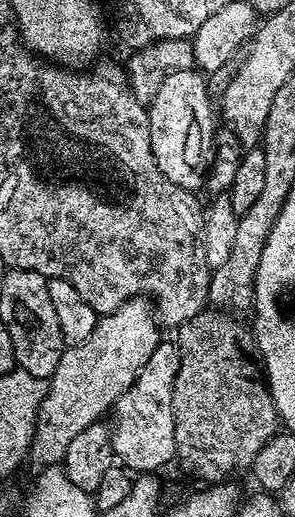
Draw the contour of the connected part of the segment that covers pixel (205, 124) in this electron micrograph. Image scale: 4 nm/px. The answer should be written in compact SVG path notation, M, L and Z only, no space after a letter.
M196 68L175 71L163 79L147 105L155 163L159 163L159 171L163 171L171 183L190 191L206 188L215 148L215 105L209 102L209 89L204 79Z

